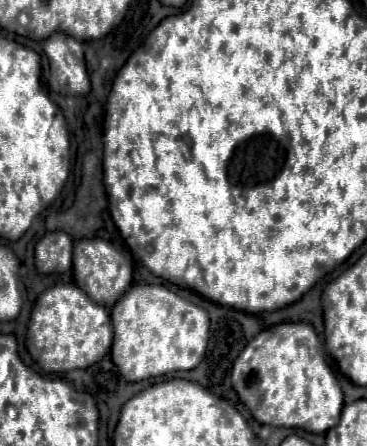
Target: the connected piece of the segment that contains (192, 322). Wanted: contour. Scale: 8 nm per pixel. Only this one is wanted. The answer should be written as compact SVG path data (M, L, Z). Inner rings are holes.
M134 284L111 309L115 339L111 359L127 381L159 377L171 371L195 369L209 343L209 315L205 309L175 295L165 285Z

